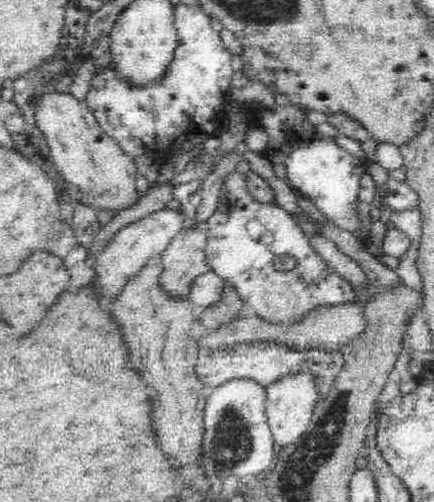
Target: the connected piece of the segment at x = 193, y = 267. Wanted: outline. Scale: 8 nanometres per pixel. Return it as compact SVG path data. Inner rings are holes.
M194 226L191 229L182 228L176 236L173 236L160 258L158 287L160 291L164 291L164 295L176 301L190 301L190 293L195 280L210 270L204 259L206 242L206 233L200 233Z

